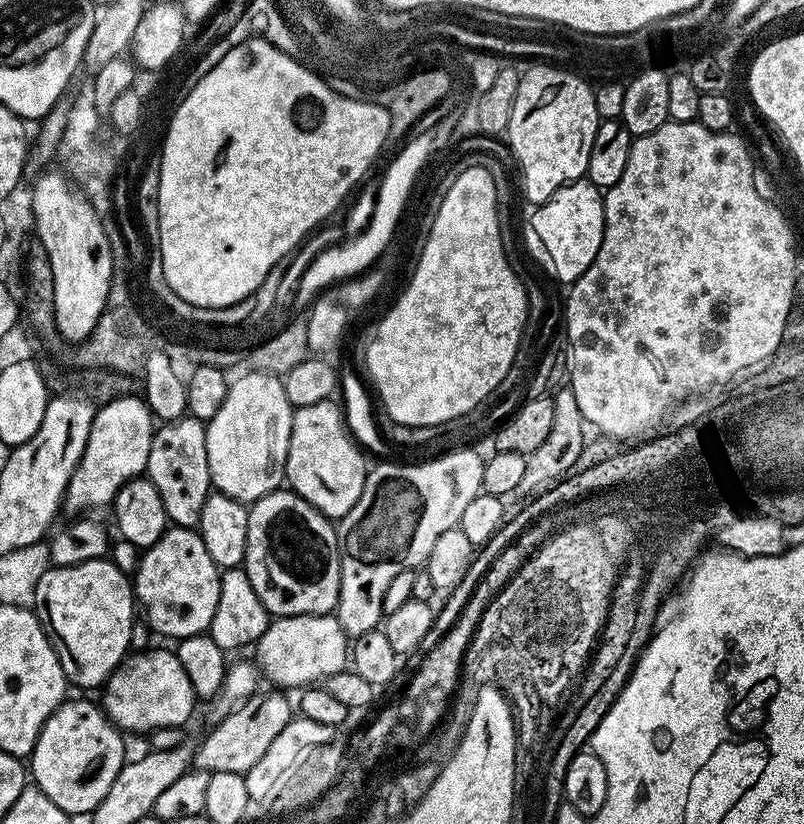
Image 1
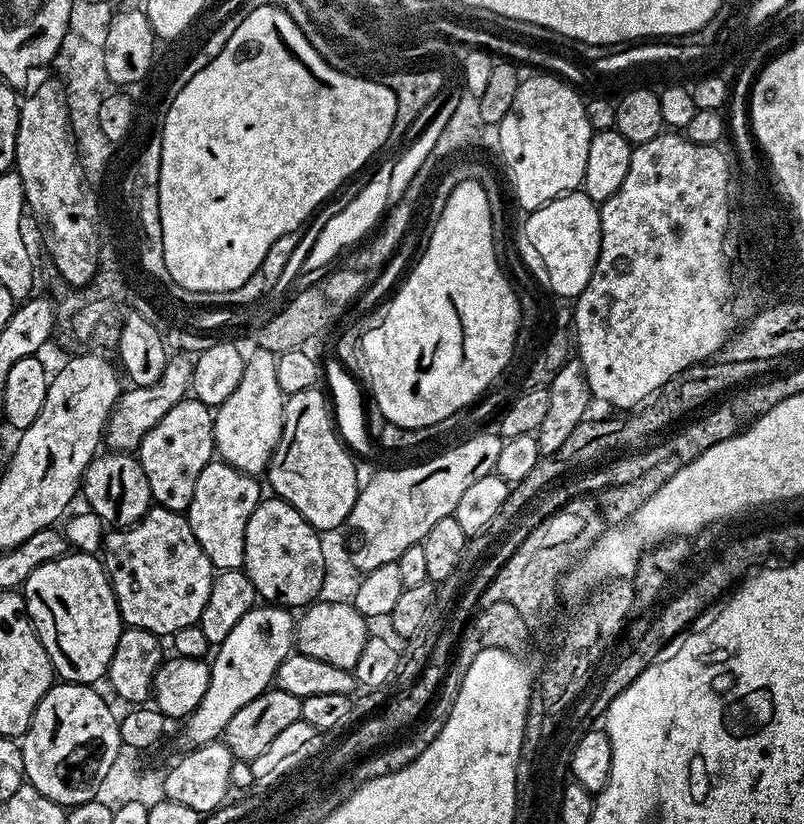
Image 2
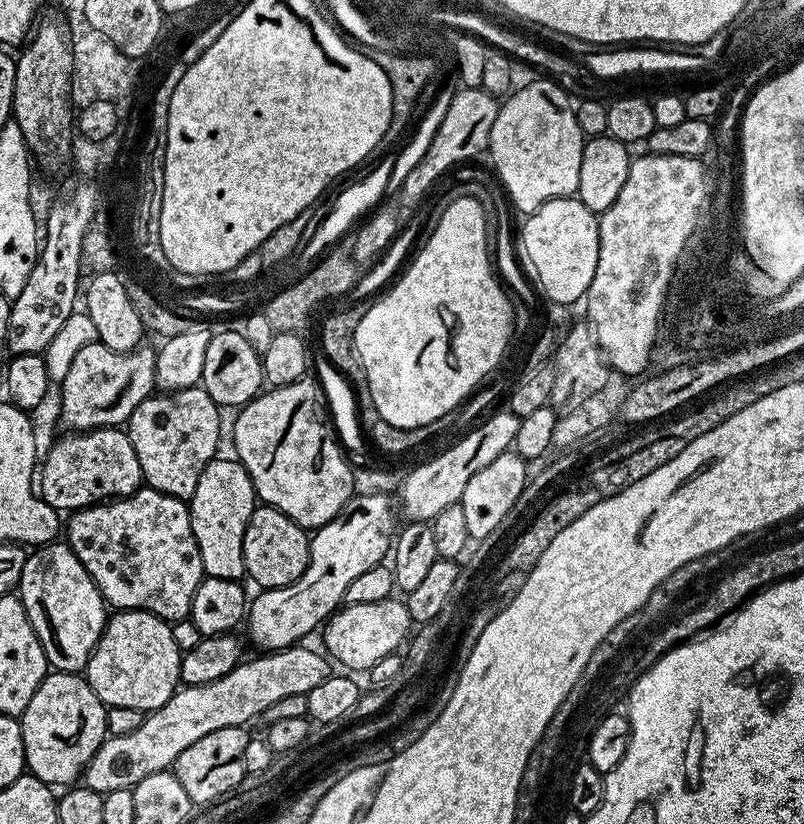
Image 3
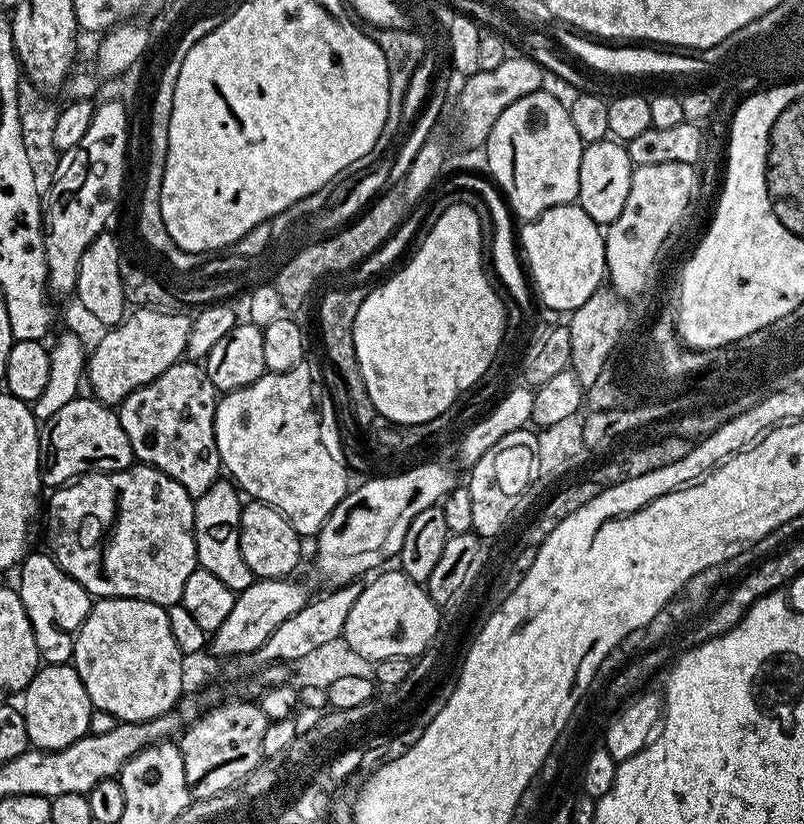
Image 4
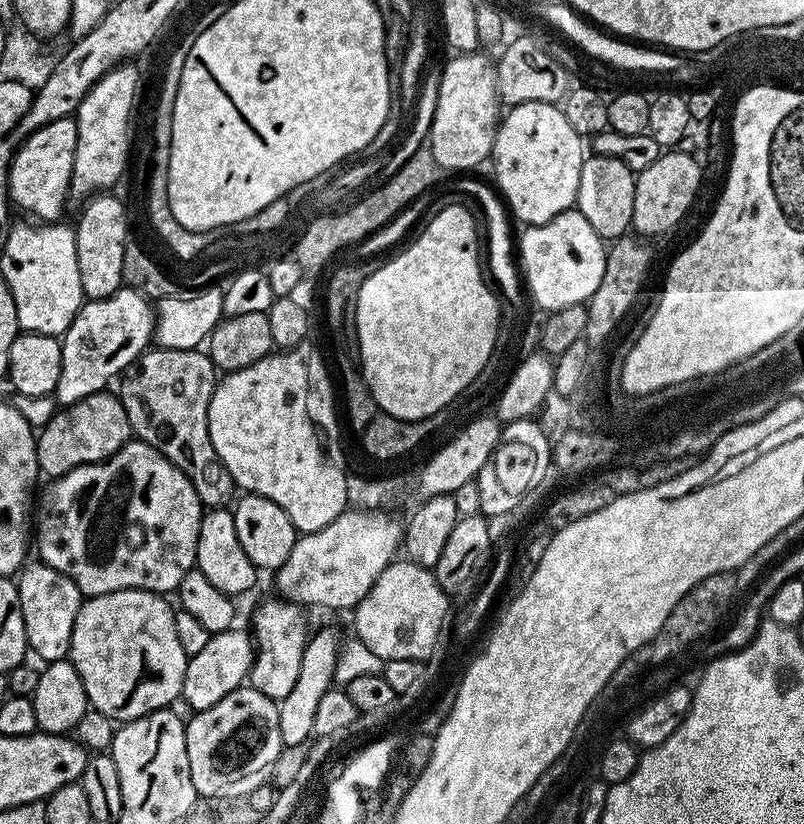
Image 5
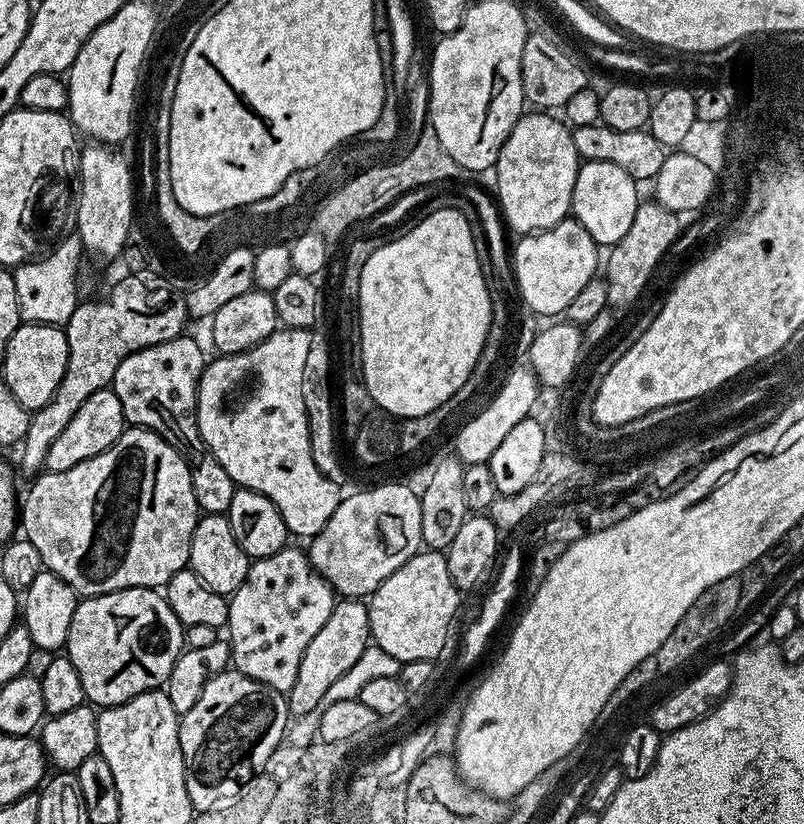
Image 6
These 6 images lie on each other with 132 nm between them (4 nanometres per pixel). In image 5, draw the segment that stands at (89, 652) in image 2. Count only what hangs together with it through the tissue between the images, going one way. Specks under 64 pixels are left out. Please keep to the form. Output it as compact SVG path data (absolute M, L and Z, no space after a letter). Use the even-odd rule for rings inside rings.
M29 563L19 573L16 589L22 602L22 618L26 622L28 647L41 656L41 661L62 660L68 656L74 634L74 618L82 603L79 586L66 574L54 570L46 563Z

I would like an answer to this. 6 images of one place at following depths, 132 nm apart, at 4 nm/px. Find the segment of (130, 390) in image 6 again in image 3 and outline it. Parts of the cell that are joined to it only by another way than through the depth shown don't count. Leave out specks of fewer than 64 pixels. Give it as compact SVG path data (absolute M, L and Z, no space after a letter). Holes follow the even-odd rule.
M202 386L146 397L126 422L130 446L134 446L134 454L138 454L138 466L144 475L143 483L162 494L170 494L185 502L191 501L202 470L206 470L210 461L217 459L216 447L220 444L220 415L222 415L220 405L214 402L214 398L210 398L210 394L206 394Z

